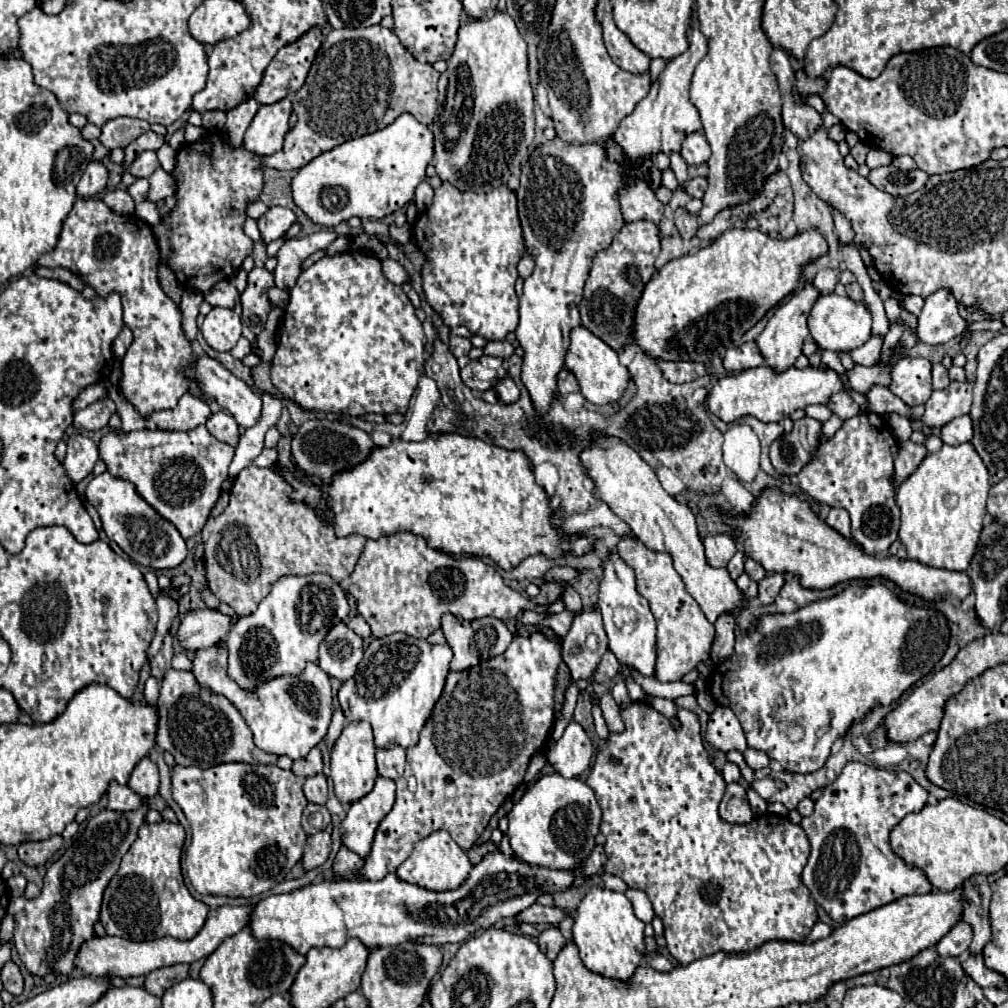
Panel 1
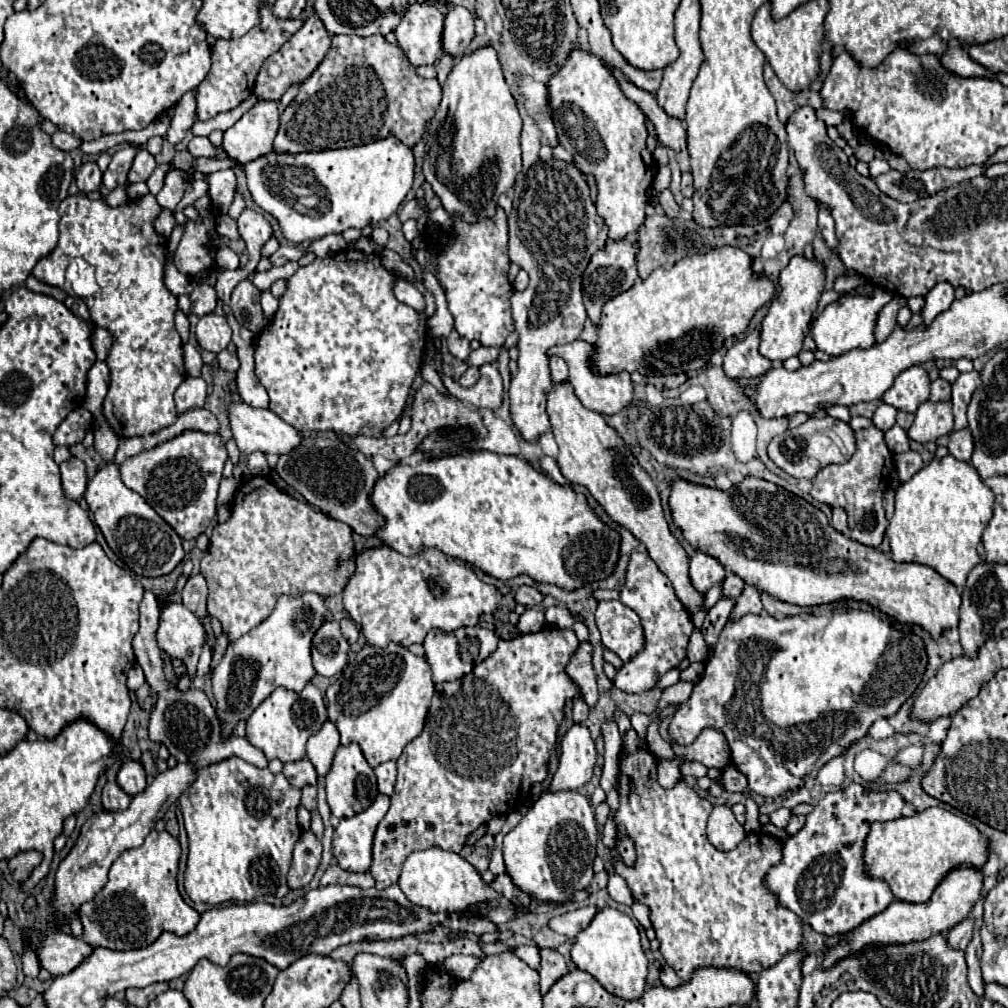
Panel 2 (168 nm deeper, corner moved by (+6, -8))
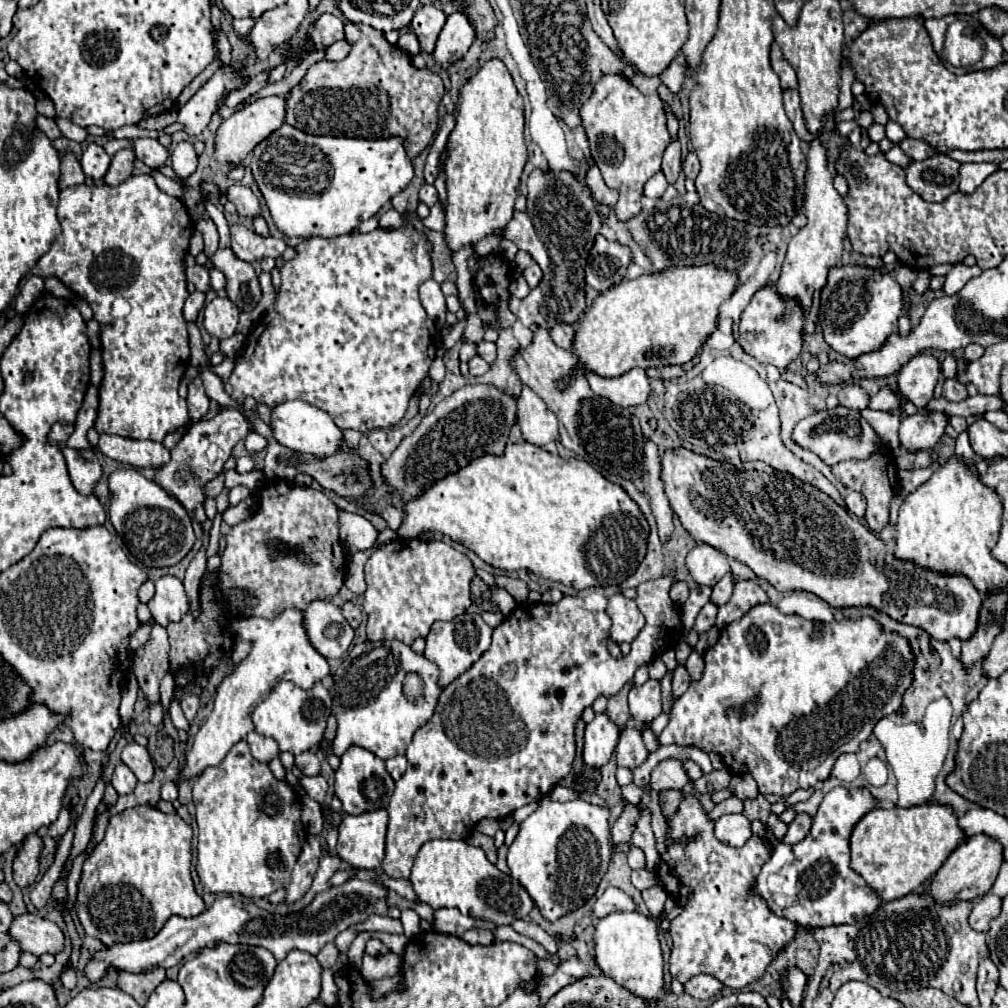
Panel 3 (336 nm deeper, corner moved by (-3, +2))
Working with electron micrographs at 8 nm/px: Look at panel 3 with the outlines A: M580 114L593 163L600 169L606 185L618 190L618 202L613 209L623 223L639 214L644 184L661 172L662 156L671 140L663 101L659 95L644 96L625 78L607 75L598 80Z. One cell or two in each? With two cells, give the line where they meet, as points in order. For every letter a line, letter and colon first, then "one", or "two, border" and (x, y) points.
A: one

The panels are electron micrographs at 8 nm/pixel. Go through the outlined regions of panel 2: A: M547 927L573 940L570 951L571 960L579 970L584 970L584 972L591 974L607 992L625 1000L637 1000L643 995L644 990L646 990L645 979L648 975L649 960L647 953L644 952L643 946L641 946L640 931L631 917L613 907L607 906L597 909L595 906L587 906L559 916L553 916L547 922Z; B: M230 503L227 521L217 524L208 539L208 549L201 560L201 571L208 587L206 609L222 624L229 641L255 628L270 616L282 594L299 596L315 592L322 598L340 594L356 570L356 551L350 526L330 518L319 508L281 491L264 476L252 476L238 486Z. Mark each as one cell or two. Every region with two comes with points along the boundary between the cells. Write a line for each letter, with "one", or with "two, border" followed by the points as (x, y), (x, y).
A: two, border (598, 909), (587, 924), (573, 939)
B: one

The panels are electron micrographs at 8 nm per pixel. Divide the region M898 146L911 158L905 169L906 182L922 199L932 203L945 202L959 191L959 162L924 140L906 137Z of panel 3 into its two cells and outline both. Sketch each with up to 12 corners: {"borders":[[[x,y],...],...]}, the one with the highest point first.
{"borders":[[[906,137],[898,144],[911,161],[935,156],[924,140]],[[944,153],[910,161],[908,186],[928,202],[959,191],[959,165]]]}

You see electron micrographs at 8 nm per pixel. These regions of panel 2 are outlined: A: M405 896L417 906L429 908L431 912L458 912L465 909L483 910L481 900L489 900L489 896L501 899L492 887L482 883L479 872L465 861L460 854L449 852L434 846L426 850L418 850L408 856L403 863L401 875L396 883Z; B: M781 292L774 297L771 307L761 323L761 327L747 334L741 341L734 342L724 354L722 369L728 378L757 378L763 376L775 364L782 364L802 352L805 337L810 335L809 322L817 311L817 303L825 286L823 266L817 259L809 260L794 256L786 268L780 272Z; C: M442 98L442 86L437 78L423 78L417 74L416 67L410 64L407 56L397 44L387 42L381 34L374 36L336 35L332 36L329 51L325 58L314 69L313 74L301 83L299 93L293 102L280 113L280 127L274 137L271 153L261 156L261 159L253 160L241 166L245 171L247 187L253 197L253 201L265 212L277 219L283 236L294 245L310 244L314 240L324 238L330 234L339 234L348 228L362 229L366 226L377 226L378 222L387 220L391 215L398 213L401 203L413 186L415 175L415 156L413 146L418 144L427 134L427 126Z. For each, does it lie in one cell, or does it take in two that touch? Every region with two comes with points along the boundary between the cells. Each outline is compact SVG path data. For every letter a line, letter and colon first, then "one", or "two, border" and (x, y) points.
A: one
B: two, border (758, 329), (759, 342), (757, 349), (774, 364)
C: two, border (411, 148), (393, 135), (387, 135), (350, 147), (295, 154), (272, 151)

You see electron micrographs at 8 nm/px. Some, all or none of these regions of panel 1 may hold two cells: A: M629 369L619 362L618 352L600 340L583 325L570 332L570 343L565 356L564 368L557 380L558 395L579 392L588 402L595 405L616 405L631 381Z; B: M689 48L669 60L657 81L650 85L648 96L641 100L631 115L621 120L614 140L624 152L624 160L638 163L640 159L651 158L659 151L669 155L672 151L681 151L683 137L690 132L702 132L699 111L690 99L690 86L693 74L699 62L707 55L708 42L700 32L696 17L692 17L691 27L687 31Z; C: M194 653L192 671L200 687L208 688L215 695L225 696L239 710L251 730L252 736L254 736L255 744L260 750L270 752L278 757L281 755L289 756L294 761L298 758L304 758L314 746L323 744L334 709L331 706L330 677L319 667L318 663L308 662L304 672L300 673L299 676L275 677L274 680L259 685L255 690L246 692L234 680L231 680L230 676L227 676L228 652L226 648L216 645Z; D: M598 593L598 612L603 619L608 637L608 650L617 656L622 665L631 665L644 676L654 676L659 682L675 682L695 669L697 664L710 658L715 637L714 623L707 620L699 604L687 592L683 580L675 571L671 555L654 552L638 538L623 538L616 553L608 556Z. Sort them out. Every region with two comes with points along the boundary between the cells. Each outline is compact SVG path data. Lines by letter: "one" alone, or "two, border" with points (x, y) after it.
A: two, border (564, 367), (574, 375), (580, 390)
B: one
C: one
D: two, border (615, 553), (632, 569), (635, 588), (648, 603), (655, 620), (654, 675)

